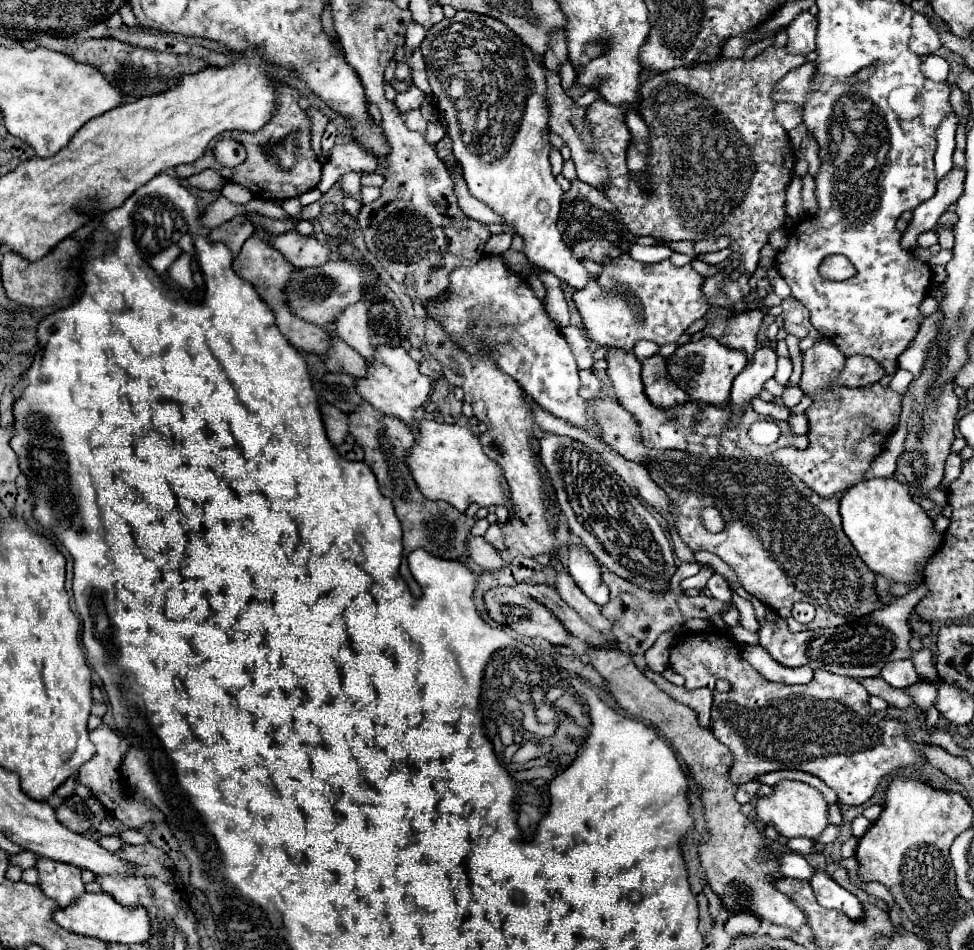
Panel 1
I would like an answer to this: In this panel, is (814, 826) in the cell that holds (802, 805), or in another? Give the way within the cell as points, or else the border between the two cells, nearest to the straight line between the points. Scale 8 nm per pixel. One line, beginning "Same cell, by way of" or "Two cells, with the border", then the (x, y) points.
Same cell, by way of (808, 815)

